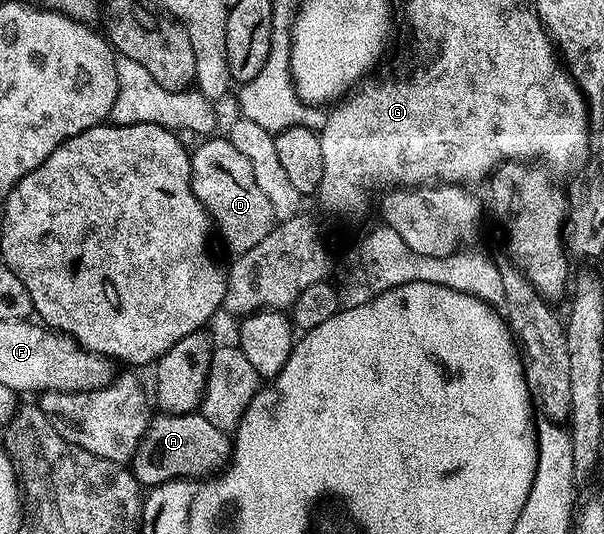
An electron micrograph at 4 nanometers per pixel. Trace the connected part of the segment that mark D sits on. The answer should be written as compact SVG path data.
M205 138L196 149L192 149L191 186L195 198L209 211L209 219L215 225L215 232L233 251L240 254L251 250L251 246L259 246L263 238L272 230L275 217L271 210L271 202L267 202L267 194L255 182L255 170L251 170L251 162L227 138Z

